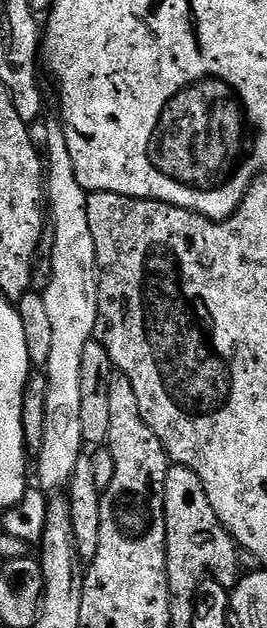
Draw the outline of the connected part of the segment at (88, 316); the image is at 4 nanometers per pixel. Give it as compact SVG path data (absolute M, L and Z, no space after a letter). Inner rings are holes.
M54 123L47 129L47 153L45 149L45 197L49 202L49 221L55 224L55 238L51 241L51 282L47 290L42 290L45 308L49 313L49 320L53 325L52 349L45 353L47 366L47 399L45 401L45 443L37 455L39 461L40 486L48 490L61 489L63 491L71 484L75 476L77 463L84 456L83 428L81 427L81 359L85 355L85 343L89 343L96 336L99 324L99 273L95 263L95 244L93 231L89 231L89 211L87 210L86 189L77 183L77 175L73 167L73 159L69 155L69 147L63 134L63 126Z

